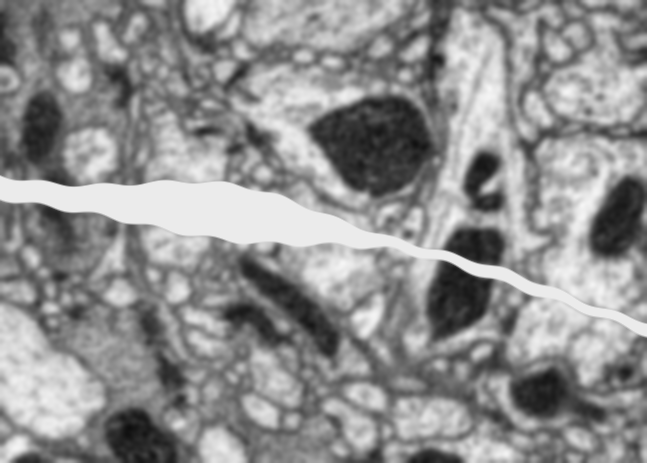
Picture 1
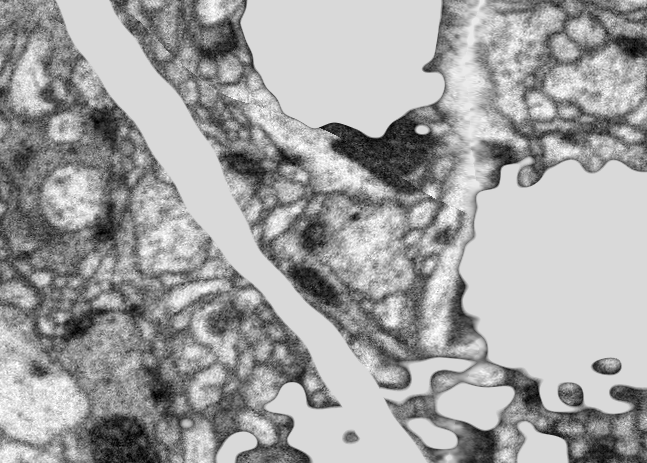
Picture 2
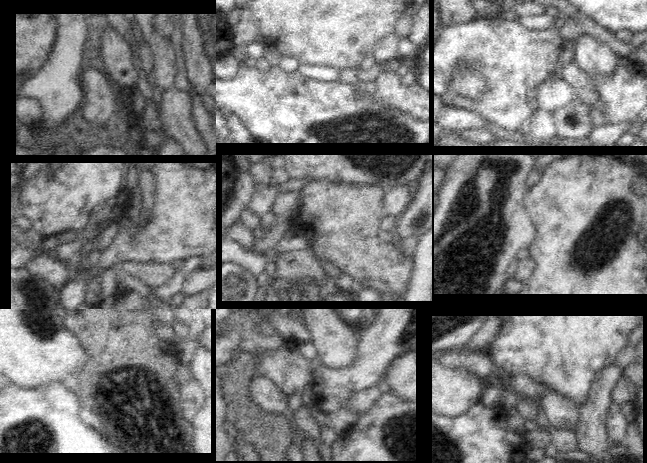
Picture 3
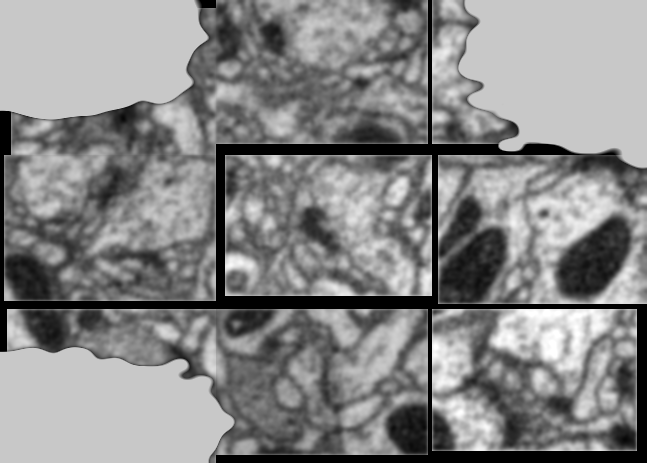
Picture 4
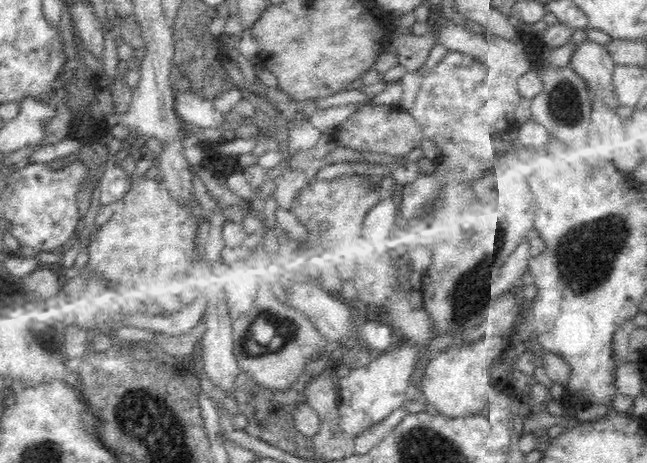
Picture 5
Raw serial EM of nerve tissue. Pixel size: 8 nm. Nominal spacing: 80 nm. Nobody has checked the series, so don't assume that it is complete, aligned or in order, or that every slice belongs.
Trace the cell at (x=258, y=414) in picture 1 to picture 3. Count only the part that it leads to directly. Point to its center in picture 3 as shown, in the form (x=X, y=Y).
(x=265, y=393)

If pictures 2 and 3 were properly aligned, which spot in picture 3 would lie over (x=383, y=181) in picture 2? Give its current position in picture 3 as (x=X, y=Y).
(x=355, y=173)

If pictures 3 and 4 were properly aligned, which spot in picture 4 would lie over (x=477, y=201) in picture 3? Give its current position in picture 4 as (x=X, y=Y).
(x=480, y=211)

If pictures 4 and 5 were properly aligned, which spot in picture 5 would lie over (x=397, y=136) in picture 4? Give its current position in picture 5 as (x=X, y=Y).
(x=391, y=166)

